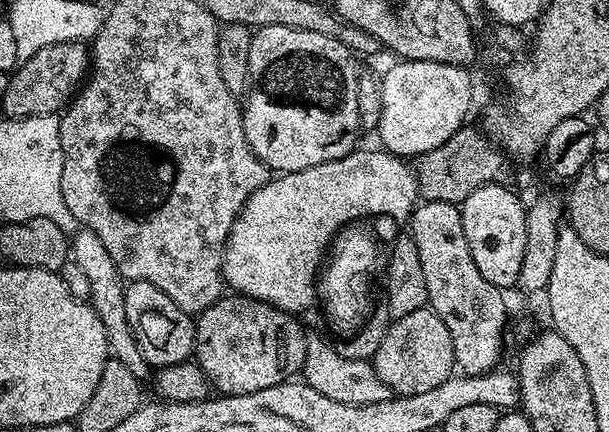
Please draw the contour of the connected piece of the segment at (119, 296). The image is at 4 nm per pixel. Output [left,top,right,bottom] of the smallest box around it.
[69,228,148,372]

